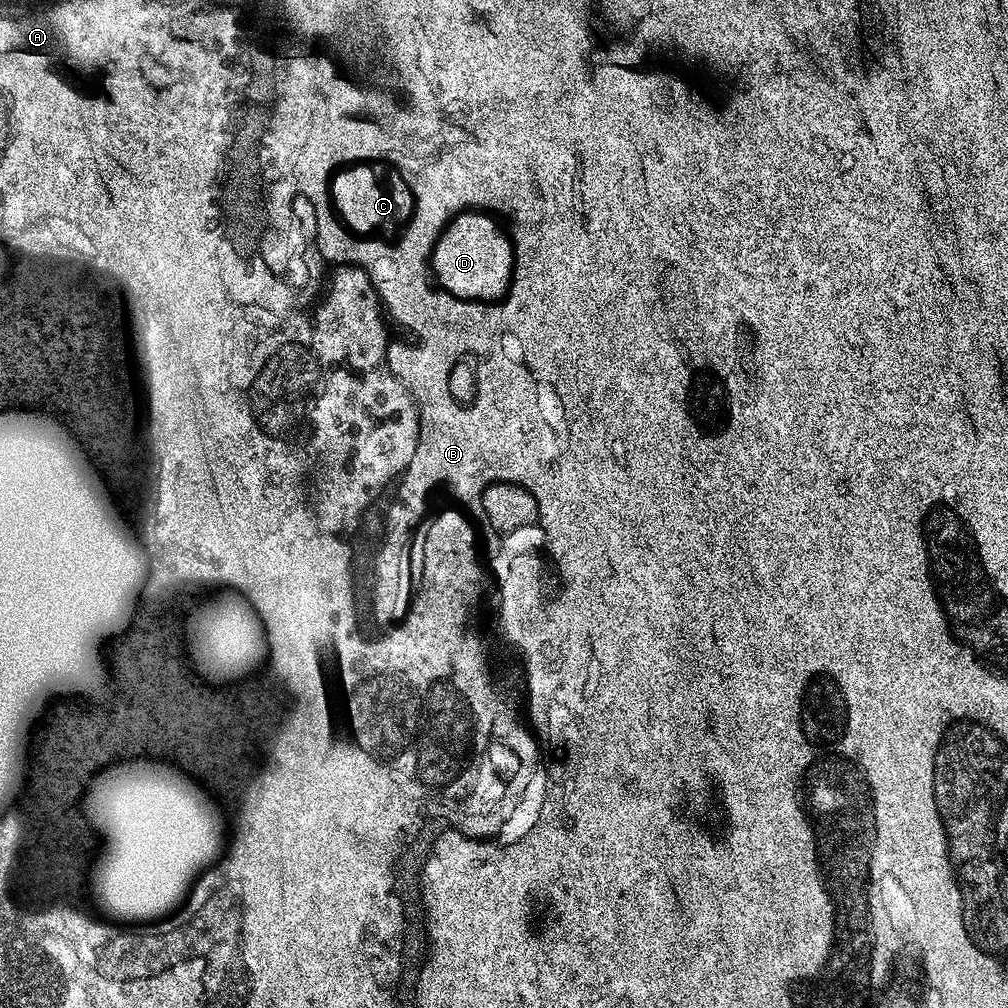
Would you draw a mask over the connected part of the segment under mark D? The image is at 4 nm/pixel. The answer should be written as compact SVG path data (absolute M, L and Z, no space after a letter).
M479 210L453 216L432 248L432 275L439 287L462 300L496 302L512 282L512 241L503 220Z

